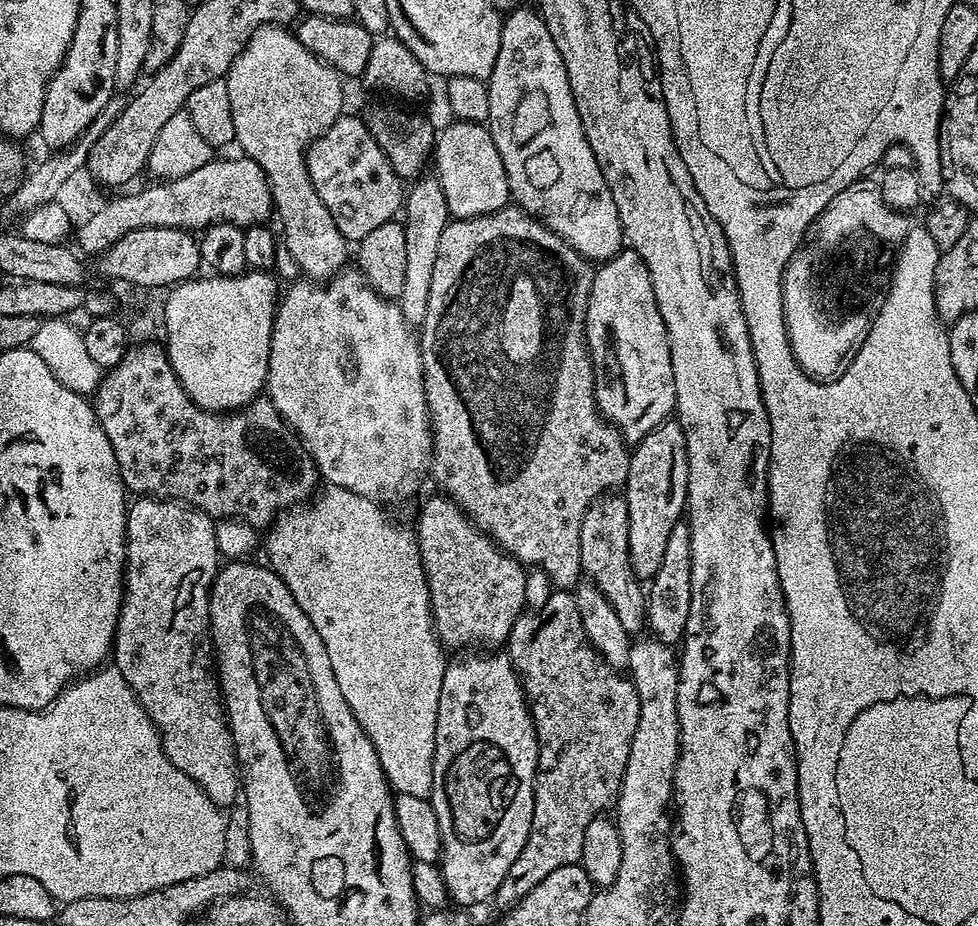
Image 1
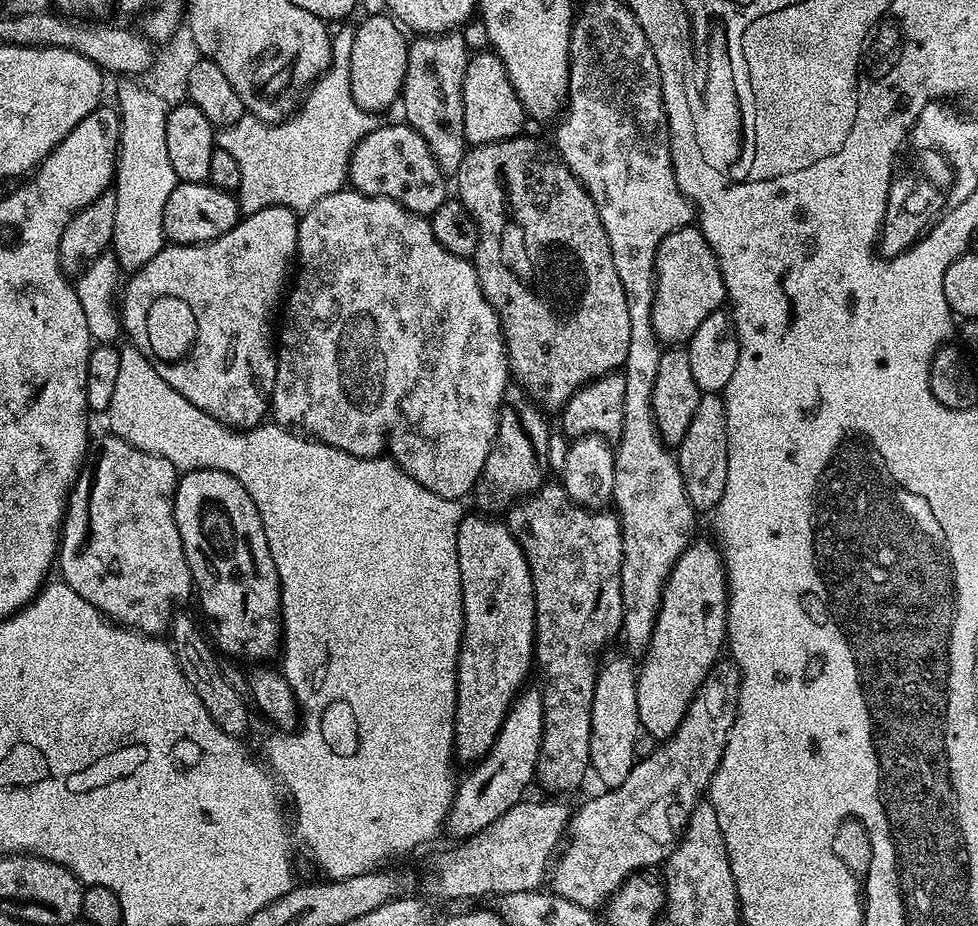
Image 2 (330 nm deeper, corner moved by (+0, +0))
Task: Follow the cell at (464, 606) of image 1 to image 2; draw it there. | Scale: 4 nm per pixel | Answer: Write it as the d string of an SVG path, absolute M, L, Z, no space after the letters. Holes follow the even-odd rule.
M514 382L509 383L504 392L504 403L500 405L492 449L486 458L486 466L482 466L482 474L476 479L474 497L481 513L507 513L513 504L545 487L544 475L548 472L548 424L543 415L545 413L538 410L523 388Z

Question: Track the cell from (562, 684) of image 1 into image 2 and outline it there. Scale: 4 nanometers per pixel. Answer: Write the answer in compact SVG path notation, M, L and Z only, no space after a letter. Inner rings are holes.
M545 486L533 492L531 496L515 503L506 513L506 523L522 554L528 563L528 569L532 575L534 586L534 598L536 599L536 647L534 649L534 664L540 668L540 681L538 687L542 694L542 706L544 707L544 733L542 734L542 750L538 754L536 763L535 783L541 784L548 794L564 794L560 792L572 792L584 780L584 775L589 775L590 765L590 722L592 721L592 703L594 702L594 686L596 685L596 673L600 670L602 655L600 651L604 648L607 640L612 640L621 635L624 627L624 611L622 610L622 530L620 529L620 517L612 510L593 510L590 508L579 508L566 494L563 486Z

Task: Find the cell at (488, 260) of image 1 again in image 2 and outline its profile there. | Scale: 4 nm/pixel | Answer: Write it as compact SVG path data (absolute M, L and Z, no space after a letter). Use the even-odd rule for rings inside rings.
M521 134L502 142L469 147L462 158L462 166L458 166L456 171L454 192L465 210L471 212L472 220L478 226L480 241L474 257L476 273L482 286L482 294L492 303L493 310L500 316L511 379L523 388L541 409L560 410L583 384L597 380L600 376L607 376L609 372L623 369L626 350L630 350L630 310L626 310L626 294L622 291L622 282L618 282L618 270L614 270L610 242L606 238L606 230L598 218L598 210L590 194L549 145L548 149L542 141L528 135Z

